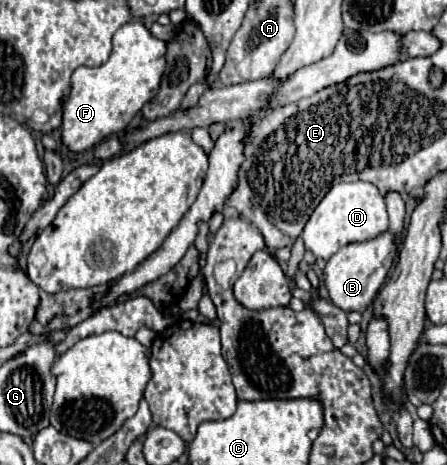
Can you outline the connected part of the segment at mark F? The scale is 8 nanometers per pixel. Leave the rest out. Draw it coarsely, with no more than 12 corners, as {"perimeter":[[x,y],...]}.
{"perimeter":[[116,30],[100,68],[80,66],[60,140],[84,152],[156,96],[166,42]]}

